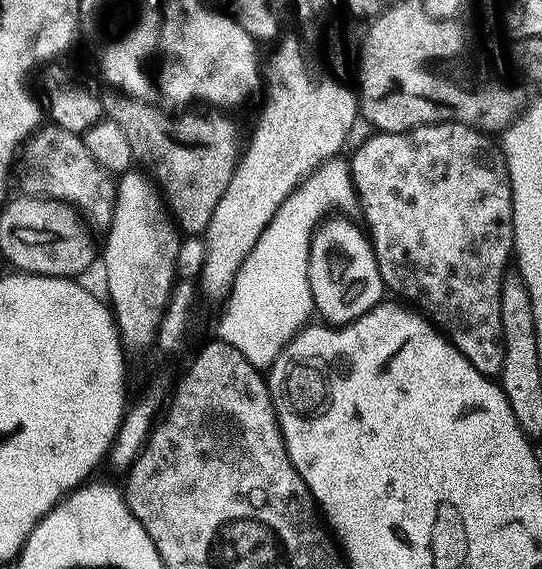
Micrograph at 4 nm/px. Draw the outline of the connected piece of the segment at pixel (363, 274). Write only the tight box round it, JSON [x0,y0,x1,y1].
[307,215,385,327]

